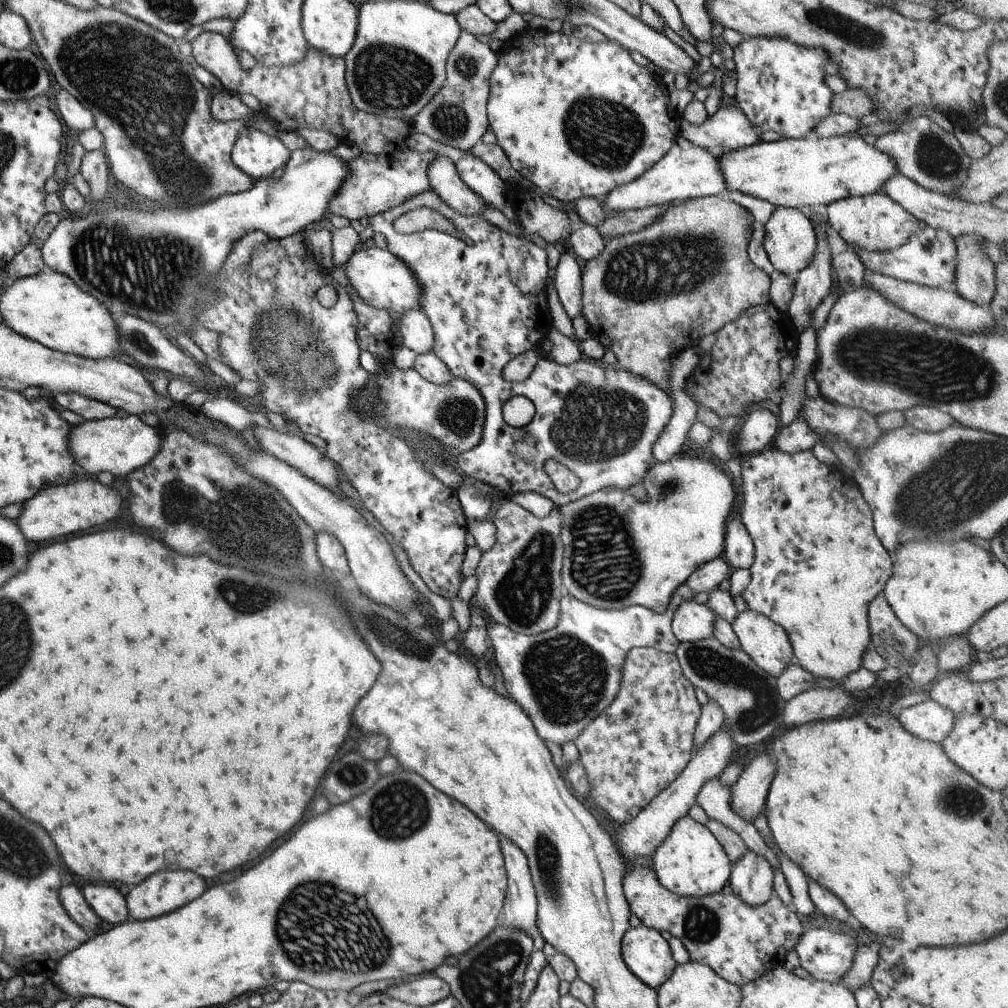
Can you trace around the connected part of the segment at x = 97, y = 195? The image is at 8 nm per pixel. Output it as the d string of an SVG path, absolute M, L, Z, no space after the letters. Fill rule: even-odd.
M103 146L85 151L81 157L78 173L87 182L90 193L87 199L102 200L107 192L108 162Z

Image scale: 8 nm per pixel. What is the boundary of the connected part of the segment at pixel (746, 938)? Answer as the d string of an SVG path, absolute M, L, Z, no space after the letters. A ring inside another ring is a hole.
M647 863L635 867L631 872L625 872L622 889L630 913L635 914L643 926L655 929L658 933L664 930L669 932L672 937L681 941L691 961L709 967L717 976L728 983L737 984L738 987L781 967L784 956L797 944L803 932L797 912L792 907L786 907L775 894L759 907L751 907L737 895L725 895L721 891L702 897L677 896L659 884L654 870Z

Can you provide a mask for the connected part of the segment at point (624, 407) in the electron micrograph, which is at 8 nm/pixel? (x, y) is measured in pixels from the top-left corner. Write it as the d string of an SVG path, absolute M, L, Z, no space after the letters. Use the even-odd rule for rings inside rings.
M432 190L420 192L399 206L377 213L366 221L374 233L383 234L386 249L412 272L418 282L418 308L424 312L433 329L431 352L445 364L453 377L472 384L484 400L481 438L471 450L459 453L453 460L459 473L499 489L506 498L516 493L534 492L546 496L557 507L583 499L601 489L627 490L642 483L645 473L656 463L652 455L653 442L672 415L672 398L669 394L648 380L631 375L619 367L603 366L585 357L568 365L539 357L531 374L521 383L506 382L508 378L503 380L500 375L504 364L514 356L541 345L546 332L552 328L545 297L548 268L543 249L529 238L518 238L505 233L479 216L455 212ZM417 208L435 210L447 218L459 234L469 238L471 244L465 244L460 237L432 229L397 234L391 226L393 220L408 210ZM519 396L528 398L533 403L534 415L525 426L510 427L502 420L501 408L511 397ZM548 458L560 462L579 478L581 482L575 491L563 495L552 486L543 470L543 464Z

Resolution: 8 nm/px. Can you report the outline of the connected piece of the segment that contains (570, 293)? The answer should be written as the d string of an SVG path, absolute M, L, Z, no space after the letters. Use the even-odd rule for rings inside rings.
M566 250L560 252L559 261L554 270L553 282L557 298L565 314L573 320L580 314L582 307L581 270L573 256L570 256Z

